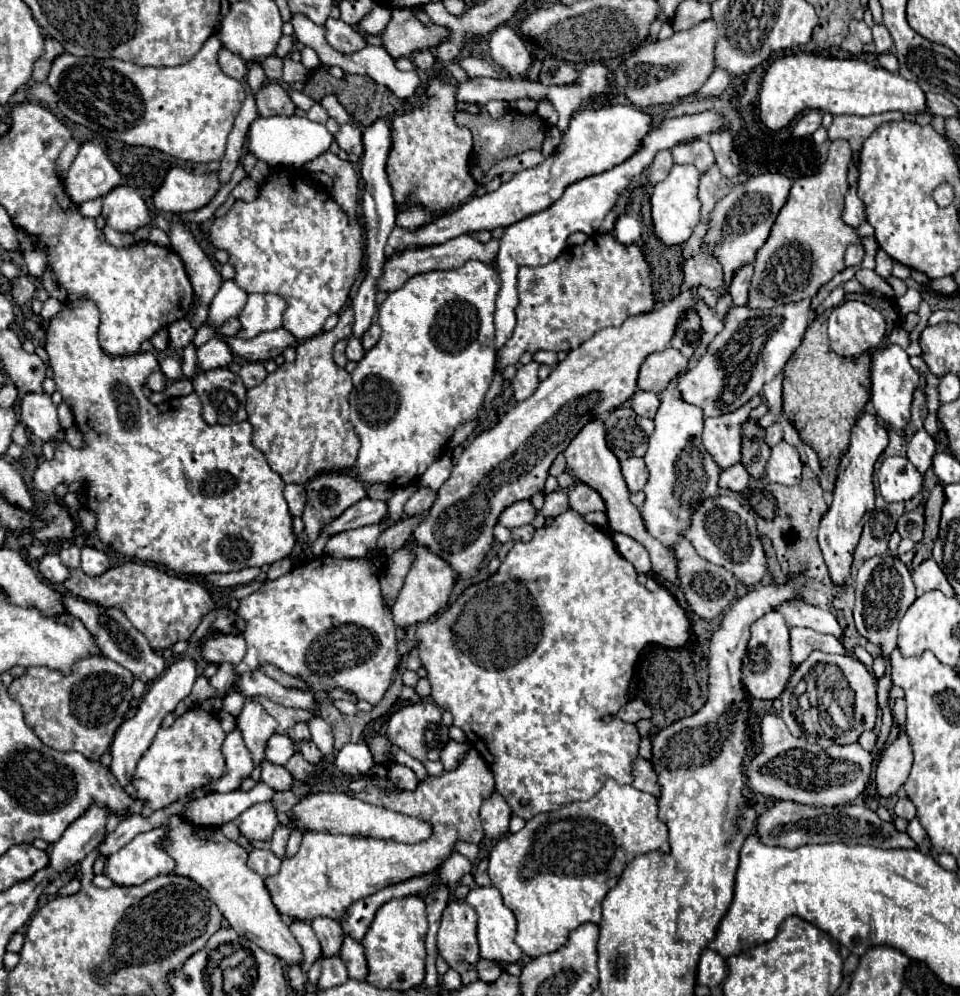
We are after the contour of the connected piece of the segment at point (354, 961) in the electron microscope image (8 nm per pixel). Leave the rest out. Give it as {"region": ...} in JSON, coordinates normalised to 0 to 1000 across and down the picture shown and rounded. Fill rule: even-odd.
{"region":[[[357,938],[355,958],[353,960],[359,966],[366,982],[370,982],[370,984],[378,984],[380,982],[382,968],[380,968],[380,958],[378,958],[376,946],[372,946],[370,942],[364,942],[364,938]]]}

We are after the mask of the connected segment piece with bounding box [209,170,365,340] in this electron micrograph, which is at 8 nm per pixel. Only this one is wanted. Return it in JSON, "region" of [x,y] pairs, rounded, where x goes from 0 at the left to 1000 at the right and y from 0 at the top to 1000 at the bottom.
{"region":[[[286,171],[272,187],[270,187],[270,195],[264,203],[245,203],[241,207],[241,211],[232,217],[232,219],[222,219],[220,221],[220,227],[218,227],[218,241],[224,249],[228,251],[234,251],[239,255],[239,265],[245,269],[245,285],[249,289],[253,289],[257,295],[264,295],[264,293],[284,293],[284,295],[293,295],[293,299],[297,299],[299,303],[299,309],[295,313],[295,329],[301,331],[309,341],[320,341],[328,335],[332,335],[336,331],[336,325],[339,321],[345,317],[345,315],[353,315],[359,305],[361,305],[361,299],[364,299],[364,291],[368,287],[368,283],[372,281],[374,273],[376,273],[376,265],[378,265],[378,259],[380,259],[380,229],[376,223],[366,223],[364,217],[359,215],[359,211],[355,211],[355,207],[351,207],[351,203],[341,197],[339,193],[330,191],[322,181],[320,177],[311,175],[309,171]]]}

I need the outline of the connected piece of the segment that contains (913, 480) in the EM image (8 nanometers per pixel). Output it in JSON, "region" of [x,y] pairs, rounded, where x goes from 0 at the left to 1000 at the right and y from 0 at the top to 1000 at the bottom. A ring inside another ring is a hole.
{"region":[[[928,458],[918,466],[914,474],[914,484],[922,504],[945,504],[959,496],[964,480],[947,464],[947,460]]]}

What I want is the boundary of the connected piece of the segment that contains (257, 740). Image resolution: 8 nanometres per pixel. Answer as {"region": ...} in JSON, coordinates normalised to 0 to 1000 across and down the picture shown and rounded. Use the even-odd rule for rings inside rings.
{"region":[[[257,703],[251,717],[247,719],[247,729],[253,735],[253,743],[255,749],[259,751],[261,759],[264,759],[264,783],[272,783],[272,763],[274,763],[274,751],[280,743],[280,739],[286,735],[289,725],[276,715],[276,711],[266,705],[266,703]]]}

